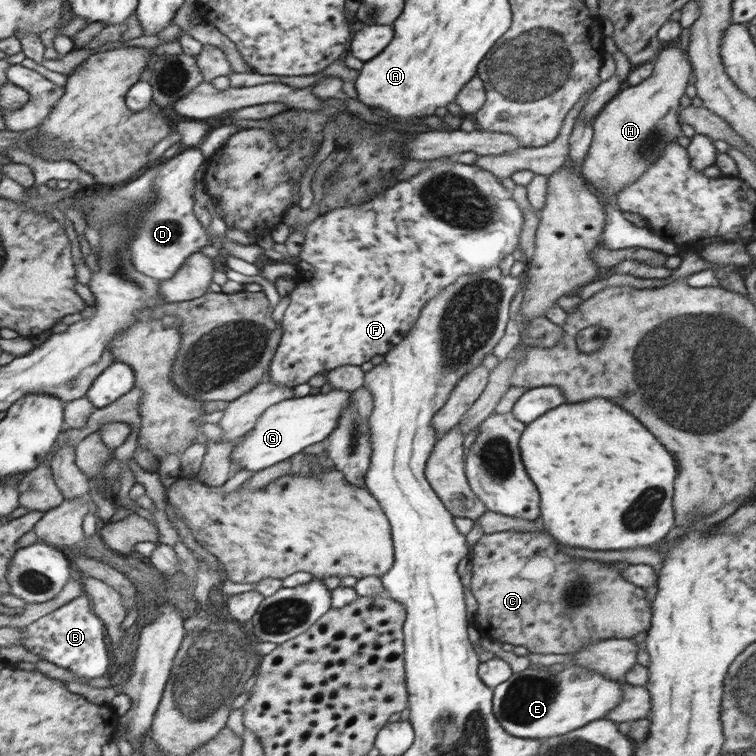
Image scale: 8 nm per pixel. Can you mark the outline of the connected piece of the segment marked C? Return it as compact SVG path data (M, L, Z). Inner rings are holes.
M539 528L538 532L515 532L515 530L503 531L500 533L483 533L471 548L471 583L470 592L473 594L477 609L474 615L475 624L477 624L478 632L482 637L510 643L514 646L523 646L528 652L533 654L571 654L579 651L581 647L589 645L597 640L615 638L629 639L632 636L643 634L650 628L650 601L646 596L646 592L639 585L626 581L621 576L621 570L613 570L609 562L601 564L595 560L587 560L587 562L573 562L571 556L551 556L551 538L543 528Z

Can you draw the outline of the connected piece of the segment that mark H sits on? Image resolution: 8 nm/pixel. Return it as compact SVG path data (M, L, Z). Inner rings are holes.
M675 41L674 46L661 49L651 62L654 64L653 70L647 78L634 86L622 87L618 94L611 98L592 119L592 141L579 167L593 188L605 190L605 194L609 196L615 197L619 191L625 190L631 183L634 183L650 168L651 164L658 160L667 144L676 142L676 138L682 135L682 127L678 122L676 112L679 98L684 94L687 79L693 71L689 56Z

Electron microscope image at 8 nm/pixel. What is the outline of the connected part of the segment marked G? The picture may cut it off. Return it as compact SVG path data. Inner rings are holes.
M333 389L327 393L291 397L275 403L260 416L251 431L230 451L229 460L252 474L263 471L267 466L274 467L285 458L297 454L305 446L321 442L333 433L338 426L343 410L351 404L351 394L343 390Z

